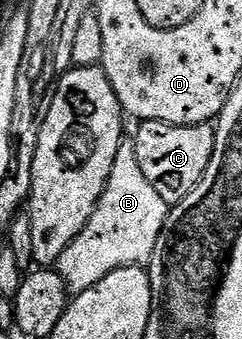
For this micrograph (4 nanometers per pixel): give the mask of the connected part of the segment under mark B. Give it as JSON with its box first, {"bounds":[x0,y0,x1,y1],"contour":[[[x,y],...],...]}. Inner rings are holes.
{"bounds":[54,140,170,294],"contour":[[[135,140],[121,141],[118,155],[114,159],[114,167],[110,171],[110,179],[102,191],[100,202],[96,204],[96,210],[90,215],[88,226],[76,236],[74,243],[70,243],[70,247],[66,247],[66,251],[62,251],[62,255],[54,266],[56,272],[62,275],[69,290],[77,294],[94,287],[94,283],[106,279],[106,275],[122,267],[147,266],[154,255],[154,247],[162,235],[162,227],[168,218],[169,208],[170,206],[162,199],[162,195],[158,195],[158,191],[150,187],[150,179],[146,179],[142,167],[138,164]]]}

